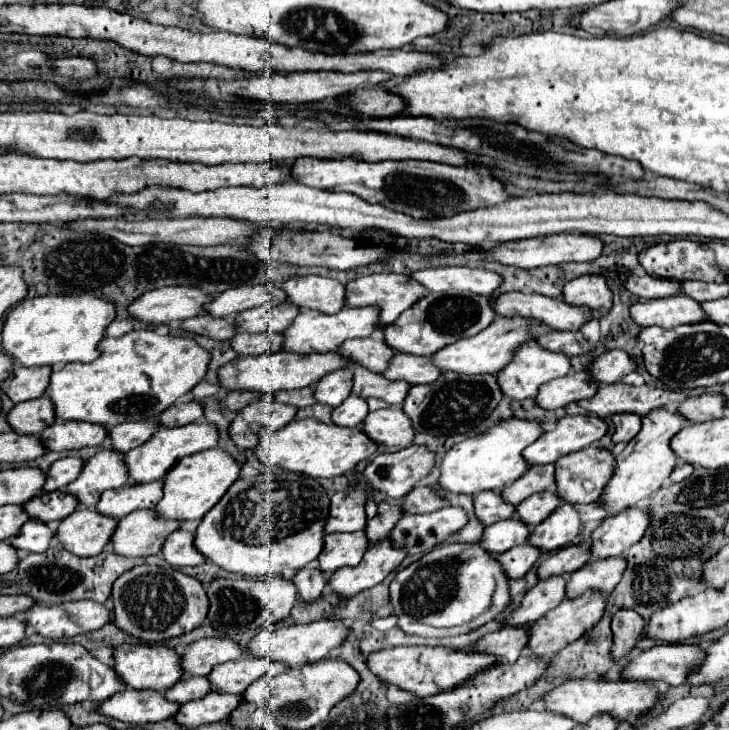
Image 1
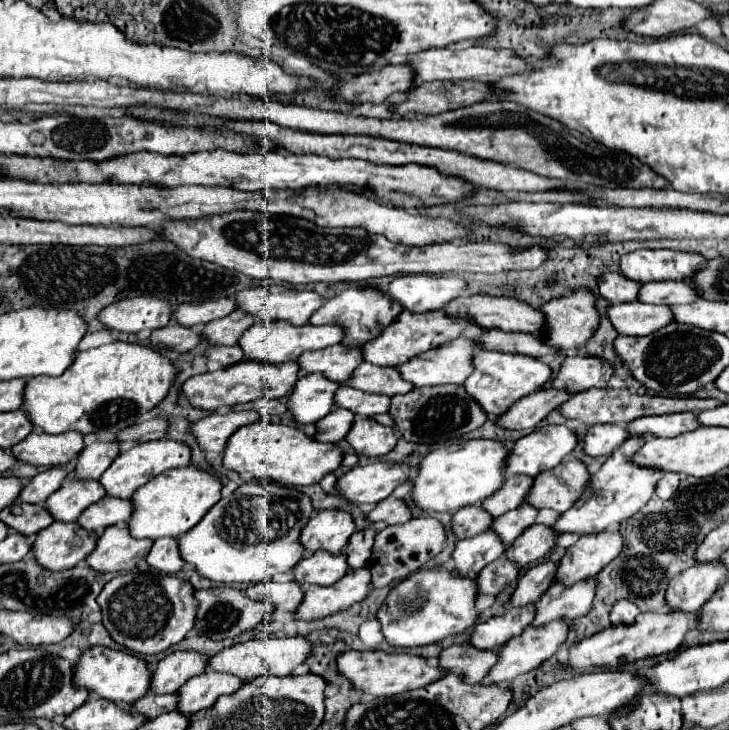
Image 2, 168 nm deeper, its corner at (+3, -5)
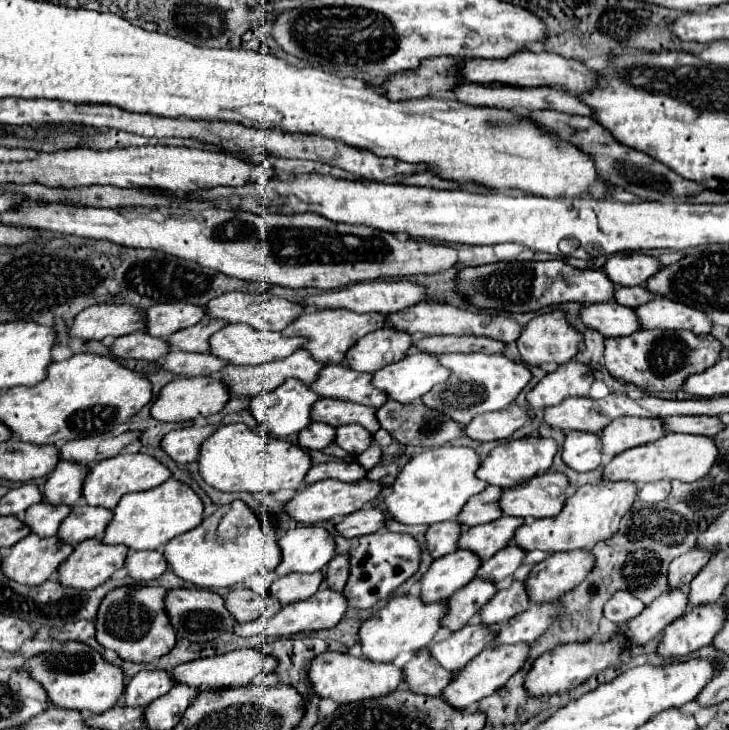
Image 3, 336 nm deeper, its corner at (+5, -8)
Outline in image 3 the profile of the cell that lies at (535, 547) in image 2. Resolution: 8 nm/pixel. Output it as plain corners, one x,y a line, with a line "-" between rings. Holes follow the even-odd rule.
511,542
507,548
499,550
495,556
485,560
481,564
477,576
485,578
485,580
499,582
499,580
511,576
523,564
525,556
527,556
527,552
521,546
515,546
515,542

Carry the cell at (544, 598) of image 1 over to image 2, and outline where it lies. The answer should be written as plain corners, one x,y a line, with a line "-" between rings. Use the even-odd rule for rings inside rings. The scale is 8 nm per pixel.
533,605
523,609
521,607
507,609
501,617
491,617
483,623
473,625
469,645
483,651
501,647
501,643
507,643
511,637
519,635
531,621
533,621

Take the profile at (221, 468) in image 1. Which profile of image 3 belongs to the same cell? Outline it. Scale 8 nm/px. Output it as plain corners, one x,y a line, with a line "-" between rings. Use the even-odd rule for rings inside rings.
169,478
157,488
127,494
113,510
113,520
105,530
103,542
125,544
131,550
159,550
171,538
193,530
201,522
203,522
203,502
197,496
197,492
191,486

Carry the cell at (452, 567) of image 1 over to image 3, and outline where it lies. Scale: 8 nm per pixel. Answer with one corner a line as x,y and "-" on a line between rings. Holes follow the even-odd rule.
411,594
393,596
387,606
377,610
367,622
363,622
359,630
363,654
373,662
393,663
398,668
402,668
399,667
399,659
403,661
412,653
427,648
433,636
437,634
437,630
443,626
445,616
447,616
445,602
425,604
419,596
411,596

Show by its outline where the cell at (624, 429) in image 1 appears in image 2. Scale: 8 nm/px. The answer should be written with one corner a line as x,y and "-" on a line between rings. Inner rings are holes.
593,425
583,437
583,453
589,457
611,455
627,439
625,429
617,425

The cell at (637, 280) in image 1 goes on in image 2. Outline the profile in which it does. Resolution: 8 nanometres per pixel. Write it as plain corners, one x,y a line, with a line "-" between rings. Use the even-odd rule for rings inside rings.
605,273
597,279
601,297
607,299
609,303
623,303
623,301
633,301
639,291
639,283
625,279
621,273

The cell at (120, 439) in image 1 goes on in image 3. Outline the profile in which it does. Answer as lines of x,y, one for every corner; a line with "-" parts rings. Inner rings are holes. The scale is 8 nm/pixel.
59,462
47,484
43,486
43,502
49,504
77,504
81,500
79,486
83,484
83,466
75,466
73,462

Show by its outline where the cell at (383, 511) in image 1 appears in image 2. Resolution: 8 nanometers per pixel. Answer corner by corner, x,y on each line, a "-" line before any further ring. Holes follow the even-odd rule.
369,525
367,529
357,531
357,533
351,535
347,547
343,549
349,569
365,567
365,563
369,559
369,551
373,547
373,539
375,539
375,527
373,525

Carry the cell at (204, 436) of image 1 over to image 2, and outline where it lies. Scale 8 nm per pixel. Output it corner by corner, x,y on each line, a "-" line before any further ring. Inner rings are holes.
159,439
159,441
149,441
149,443
141,443
141,445
133,445
127,451
121,451
113,463
107,467
107,471
101,475
99,483
103,485
105,493
109,497
117,497
117,499
129,499
129,495
133,495
133,491
141,485
145,485
147,481
151,481
153,477
157,477
163,471
175,469
175,467
185,467
191,461
191,453
189,447
185,443
179,441
171,441
171,439

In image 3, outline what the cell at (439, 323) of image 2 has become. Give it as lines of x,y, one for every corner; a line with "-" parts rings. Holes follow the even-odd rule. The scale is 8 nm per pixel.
385,326
383,330
375,330
361,338
345,356
347,366
357,372
377,372
391,362
399,362
407,356
413,346
411,334
403,334
403,330
395,330
393,326

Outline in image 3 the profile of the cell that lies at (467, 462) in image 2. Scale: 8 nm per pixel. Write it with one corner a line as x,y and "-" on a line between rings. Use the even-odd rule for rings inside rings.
441,446
417,454
397,476
393,492
385,498
387,510
403,524
435,524
455,520
467,500
487,488
487,482
475,478
481,456
467,446

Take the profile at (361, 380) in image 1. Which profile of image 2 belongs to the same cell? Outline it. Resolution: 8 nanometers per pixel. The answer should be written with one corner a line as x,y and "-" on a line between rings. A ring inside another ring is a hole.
341,385
335,391
333,401
335,401
337,407
349,409
349,411
353,411
353,415
359,415
359,417
373,417
377,413
387,413
389,411
389,397
369,395
369,393
357,391
353,387
349,389
345,385

